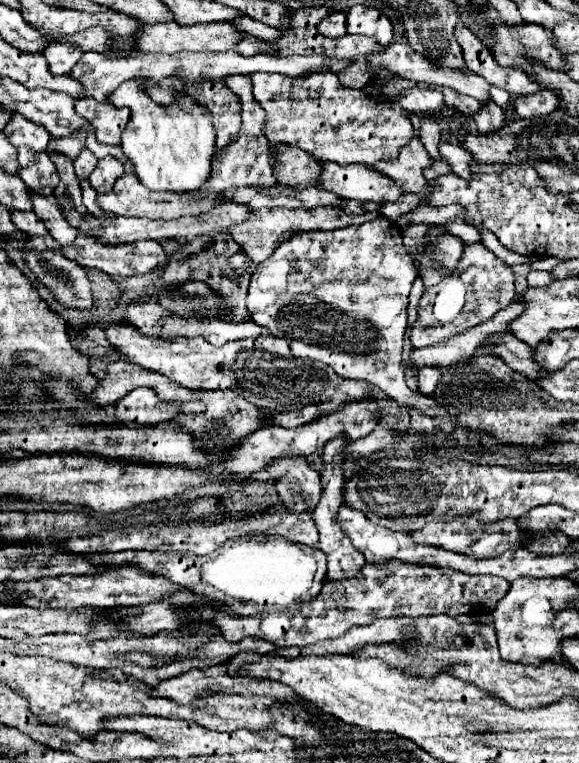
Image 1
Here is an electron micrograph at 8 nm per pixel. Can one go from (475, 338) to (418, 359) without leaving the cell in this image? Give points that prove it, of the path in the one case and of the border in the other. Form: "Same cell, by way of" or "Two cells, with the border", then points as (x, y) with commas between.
Same cell, by way of (447, 355)

